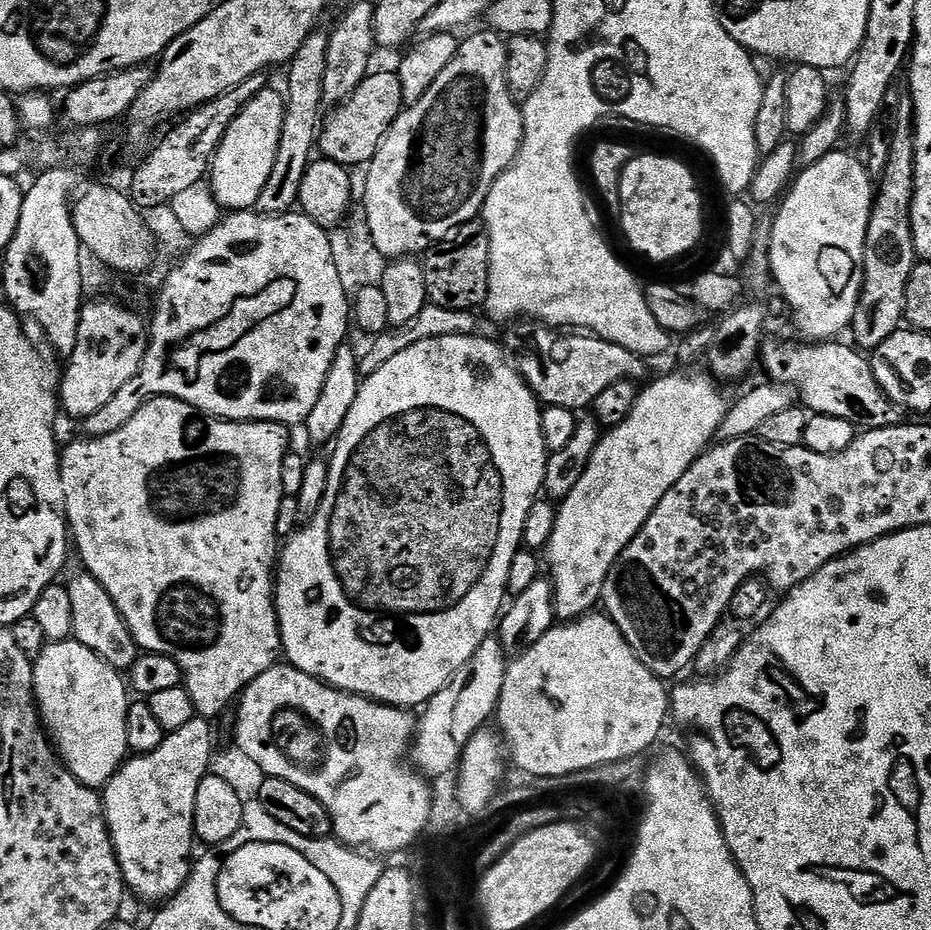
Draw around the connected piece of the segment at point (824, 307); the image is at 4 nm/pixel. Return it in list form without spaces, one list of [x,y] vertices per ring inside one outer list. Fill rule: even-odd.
[[[844,151],[826,154],[822,162],[804,168],[779,201],[772,220],[772,249],[768,255],[772,263],[772,279],[775,287],[780,287],[785,302],[792,307],[792,320],[797,330],[808,342],[828,342],[839,337],[836,336],[839,332],[847,333],[864,289],[864,251],[874,199],[874,180],[868,175],[861,157],[859,160]]]

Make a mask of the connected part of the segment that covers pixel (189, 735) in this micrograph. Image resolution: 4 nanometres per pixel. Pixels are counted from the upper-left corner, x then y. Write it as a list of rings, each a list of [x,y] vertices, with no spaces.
[[[203,718],[186,722],[182,730],[167,733],[158,750],[125,759],[102,789],[104,817],[108,823],[108,833],[116,851],[120,872],[124,875],[127,891],[131,895],[133,892],[140,900],[171,900],[182,890],[192,872],[192,844],[194,845],[196,834],[194,798],[198,798],[198,786],[211,769],[208,767],[212,764],[212,727]]]

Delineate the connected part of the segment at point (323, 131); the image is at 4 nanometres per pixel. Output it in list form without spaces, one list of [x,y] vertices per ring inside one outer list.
[[[373,71],[361,84],[358,90],[354,90],[354,94],[350,94],[345,100],[340,101],[331,109],[332,112],[323,117],[320,130],[318,133],[318,152],[323,159],[333,160],[339,164],[343,164],[349,170],[356,170],[356,167],[367,166],[372,163],[374,154],[378,154],[378,146],[386,138],[386,134],[390,130],[390,126],[394,126],[394,122],[400,113],[404,111],[406,105],[402,98],[402,82],[399,75],[395,71],[392,72],[376,72]]]

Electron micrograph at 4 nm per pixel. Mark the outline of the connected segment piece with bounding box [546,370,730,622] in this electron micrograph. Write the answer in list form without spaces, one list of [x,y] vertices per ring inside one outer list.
[[[678,370],[682,372],[672,372],[669,376],[660,376],[648,389],[641,391],[637,395],[634,402],[634,410],[630,410],[630,414],[626,418],[626,422],[622,422],[616,428],[607,429],[601,435],[598,446],[594,450],[594,454],[590,458],[590,462],[586,466],[586,474],[582,474],[582,479],[578,481],[578,486],[574,486],[574,490],[570,490],[570,494],[559,501],[558,511],[556,513],[556,521],[554,522],[554,534],[550,538],[546,549],[546,568],[550,573],[552,582],[552,596],[556,599],[556,619],[560,622],[567,622],[569,620],[579,620],[580,617],[589,615],[593,611],[592,608],[601,603],[604,594],[604,583],[610,574],[610,570],[614,566],[614,562],[622,554],[622,550],[626,550],[626,546],[630,541],[636,537],[638,530],[642,530],[642,526],[650,518],[650,514],[658,506],[658,502],[662,502],[662,498],[668,491],[671,490],[678,482],[678,478],[682,478],[682,474],[686,474],[686,470],[690,470],[690,466],[696,461],[703,452],[709,451],[710,445],[717,439],[722,422],[726,418],[728,409],[730,407],[730,400],[727,400],[722,393],[719,392],[717,381],[713,379],[707,371],[692,372],[687,376],[687,371]]]

